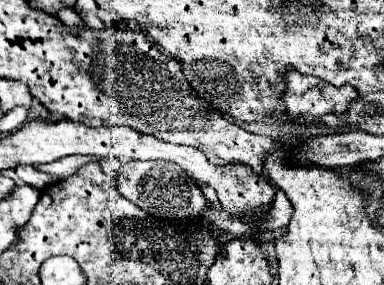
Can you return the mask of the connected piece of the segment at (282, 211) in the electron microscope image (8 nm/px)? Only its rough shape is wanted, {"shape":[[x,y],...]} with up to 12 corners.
{"shape":[[282,190],[274,196],[268,230],[284,228],[292,218],[292,204]]}

